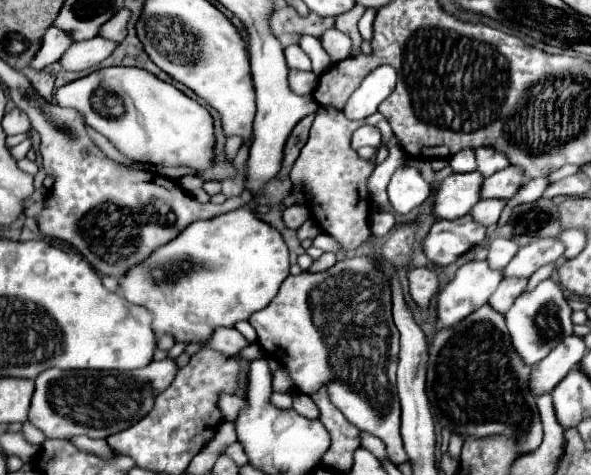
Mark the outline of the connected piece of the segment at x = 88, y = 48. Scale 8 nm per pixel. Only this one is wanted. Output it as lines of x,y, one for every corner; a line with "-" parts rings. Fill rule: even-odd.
100,36
84,42
72,42
72,46
64,52
64,58
60,58
58,64
68,72
88,70
108,58
116,46
116,42
104,40

